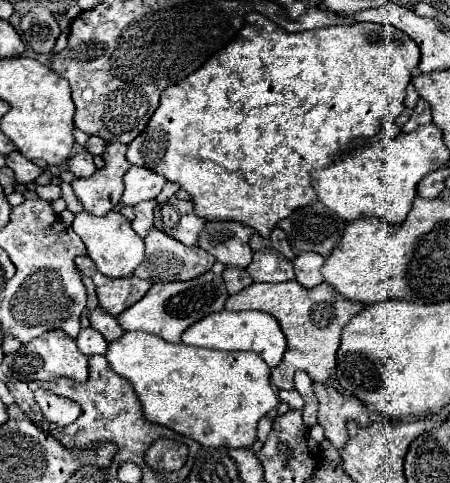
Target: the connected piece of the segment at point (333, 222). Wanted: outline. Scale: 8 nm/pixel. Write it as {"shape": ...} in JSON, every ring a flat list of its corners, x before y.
{"shape":[[314,202,294,210,288,218,280,220,278,226,288,234,294,254,318,252,328,256,340,242,346,220,342,220,322,202]]}

